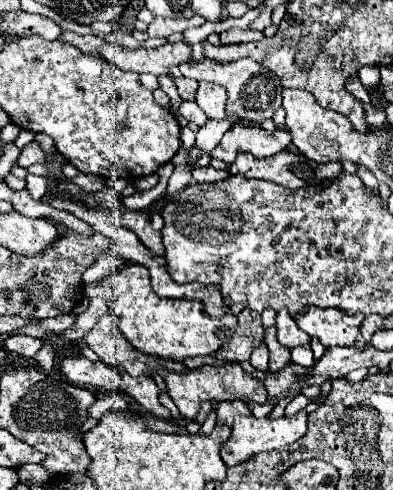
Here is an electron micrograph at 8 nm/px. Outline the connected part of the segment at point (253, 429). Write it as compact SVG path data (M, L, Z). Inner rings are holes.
M300 409L298 413L294 413L292 417L282 415L280 419L256 419L256 417L236 417L234 425L232 425L232 435L226 443L222 443L220 447L220 455L222 461L226 463L226 467L234 467L238 463L244 463L252 453L260 453L260 451L270 451L270 449L278 449L284 445L290 445L294 441L298 441L304 433L306 433L306 419L308 413L306 409Z

